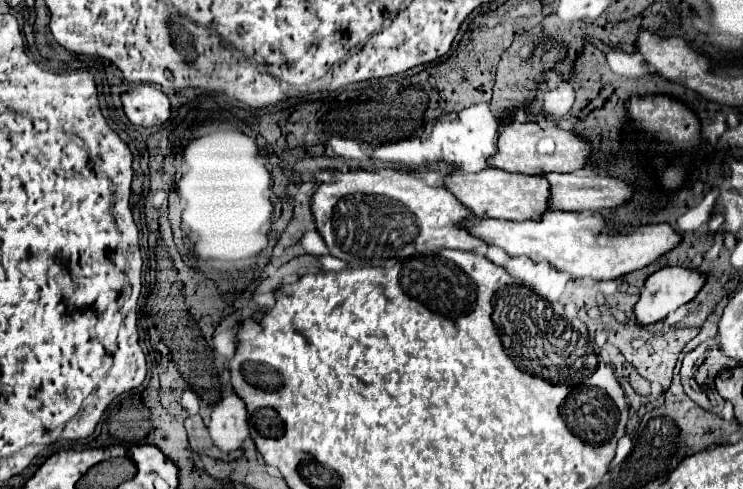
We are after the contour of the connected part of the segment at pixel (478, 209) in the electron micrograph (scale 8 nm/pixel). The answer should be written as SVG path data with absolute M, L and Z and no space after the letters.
M488 168L480 174L464 174L454 172L446 176L446 188L452 194L476 212L474 216L480 218L500 218L500 220L540 220L544 212L548 212L550 200L550 184L544 176L526 176L526 174L512 174L500 168Z

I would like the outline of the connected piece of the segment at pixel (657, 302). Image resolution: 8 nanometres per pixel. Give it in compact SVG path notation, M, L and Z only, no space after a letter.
M662 268L654 272L646 280L640 300L634 306L638 324L646 326L664 320L670 312L690 302L706 282L706 274L690 268Z

